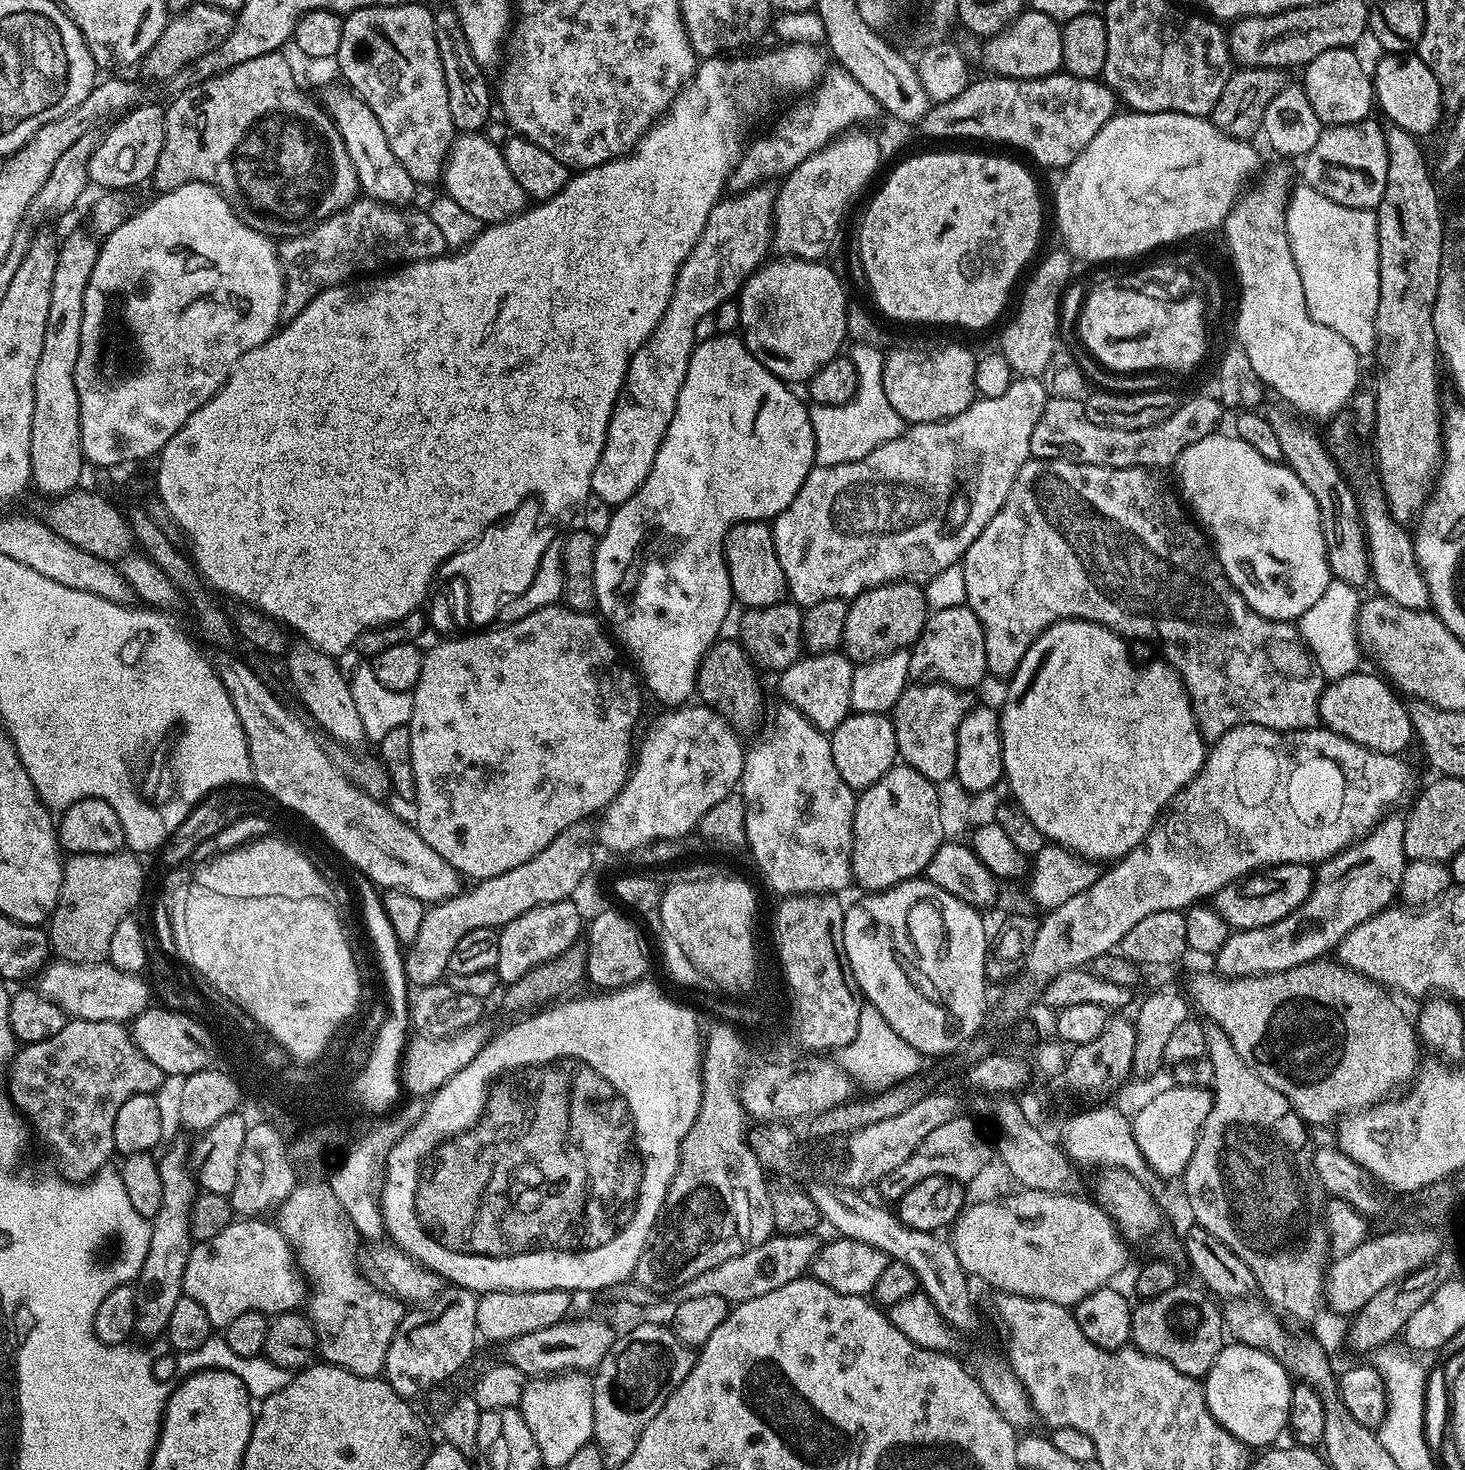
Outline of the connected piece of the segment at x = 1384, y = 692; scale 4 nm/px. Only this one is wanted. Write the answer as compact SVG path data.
M1357 670L1346 678L1325 683L1324 693L1320 696L1320 724L1363 748L1387 756L1403 753L1403 748L1414 740L1405 701L1397 695L1387 679L1379 675L1371 676L1364 671Z

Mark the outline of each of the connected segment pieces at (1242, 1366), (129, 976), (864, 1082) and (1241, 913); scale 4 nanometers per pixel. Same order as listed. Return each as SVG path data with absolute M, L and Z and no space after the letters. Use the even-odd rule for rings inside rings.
M1225 1343L1214 1366L1203 1377L1206 1406L1210 1414L1252 1450L1264 1450L1275 1445L1280 1435L1285 1435L1290 1414L1290 1394L1293 1377L1268 1352L1254 1346Z
M59 958L49 961L37 975L36 986L44 996L50 998L63 1009L65 1015L84 1021L118 1021L124 1024L134 1020L152 1002L150 1000L150 998L152 999L151 985L145 977L137 973L118 971L108 961L100 961L94 964L71 963L69 960Z
M865 1003L864 1009L858 1014L858 1034L854 1034L854 1042L842 1046L834 1059L859 1087L861 1084L864 1088L874 1088L872 1090L891 1088L919 1073L924 1068L923 1064L926 1064L925 1057L914 1050L906 1038L898 1038L890 1022L886 1022L886 1018L882 1018L882 1014L878 1014L878 1010L870 1003Z
M1277 864L1226 885L1216 892L1212 906L1216 912L1220 913L1228 926L1237 931L1272 925L1304 904L1313 888L1314 880L1315 871L1311 865Z

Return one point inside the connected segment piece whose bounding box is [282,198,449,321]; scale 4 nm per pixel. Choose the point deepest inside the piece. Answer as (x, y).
(368, 234)

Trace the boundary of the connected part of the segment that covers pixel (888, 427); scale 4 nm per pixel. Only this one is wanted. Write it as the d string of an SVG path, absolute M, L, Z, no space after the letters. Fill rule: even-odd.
M880 350L871 353L872 360L857 363L858 386L856 393L842 406L826 406L825 404L812 404L809 407L810 426L814 430L814 446L816 447L816 464L819 466L842 466L846 462L858 462L858 458L866 458L870 450L878 450L886 442L898 438L903 434L906 421L890 406L886 398L886 386L882 386L882 370L884 369L885 353Z

